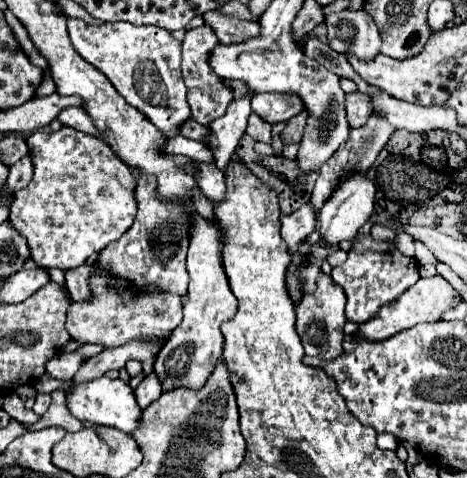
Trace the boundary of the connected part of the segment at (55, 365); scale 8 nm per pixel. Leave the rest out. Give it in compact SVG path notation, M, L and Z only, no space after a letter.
M84 344L74 352L60 352L46 364L46 372L56 380L70 380L86 358L96 356L103 349L98 344Z

